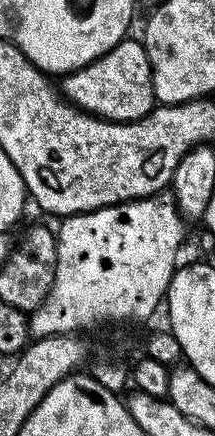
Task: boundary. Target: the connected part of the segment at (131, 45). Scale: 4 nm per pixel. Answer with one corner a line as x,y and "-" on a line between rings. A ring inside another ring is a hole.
136,38
122,39
104,56
65,75
60,88
63,95
79,109
111,122
134,122
149,114
156,105
151,62
147,50

